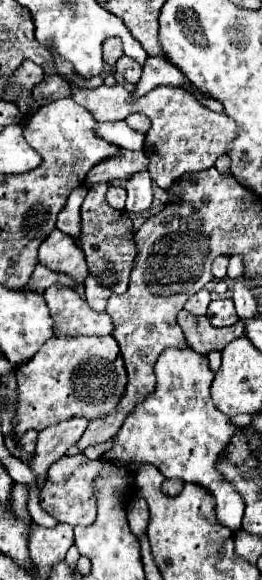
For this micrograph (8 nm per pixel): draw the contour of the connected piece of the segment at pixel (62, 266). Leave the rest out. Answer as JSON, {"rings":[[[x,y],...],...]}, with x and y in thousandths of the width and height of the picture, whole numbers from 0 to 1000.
{"rings":[[[206,395],[153,422],[145,450],[183,464],[237,467],[298,484],[321,484],[336,478],[336,460],[313,433],[298,433],[282,416],[221,395]]]}

